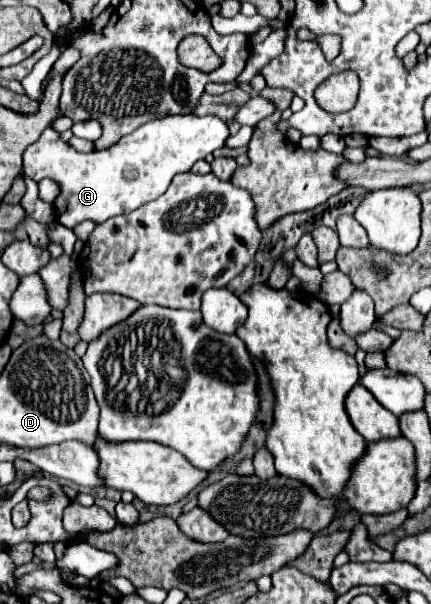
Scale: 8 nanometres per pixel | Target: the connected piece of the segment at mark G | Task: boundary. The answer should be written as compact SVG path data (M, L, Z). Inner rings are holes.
M165 116L143 124L107 150L83 154L63 142L59 134L47 126L41 138L27 146L23 154L23 174L35 182L44 178L59 182L61 194L55 200L59 224L67 228L83 220L101 224L111 216L133 212L159 198L169 188L175 174L187 172L197 160L223 148L227 138L229 128L217 116Z

